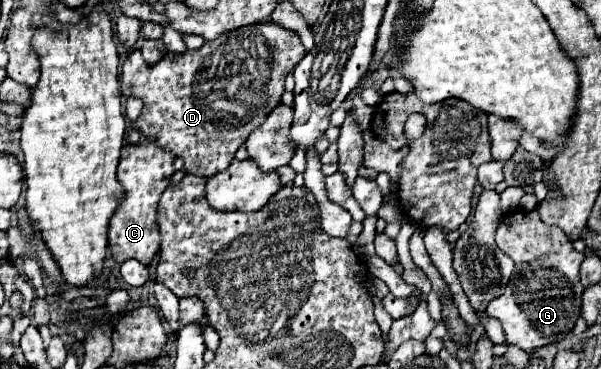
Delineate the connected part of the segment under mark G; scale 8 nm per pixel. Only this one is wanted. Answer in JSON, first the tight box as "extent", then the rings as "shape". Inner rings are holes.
{"extent":[486,211,584,351],"shape":[[[510,211],[506,213],[506,219],[500,223],[496,231],[496,245],[512,257],[516,263],[516,275],[510,279],[510,283],[504,289],[504,295],[492,299],[486,307],[486,315],[496,317],[506,333],[506,343],[518,345],[524,351],[538,349],[542,345],[558,343],[562,341],[574,327],[576,319],[580,317],[582,307],[582,283],[580,283],[580,263],[584,261],[584,253],[576,251],[566,237],[566,233],[554,225],[542,223],[538,211]]]}

